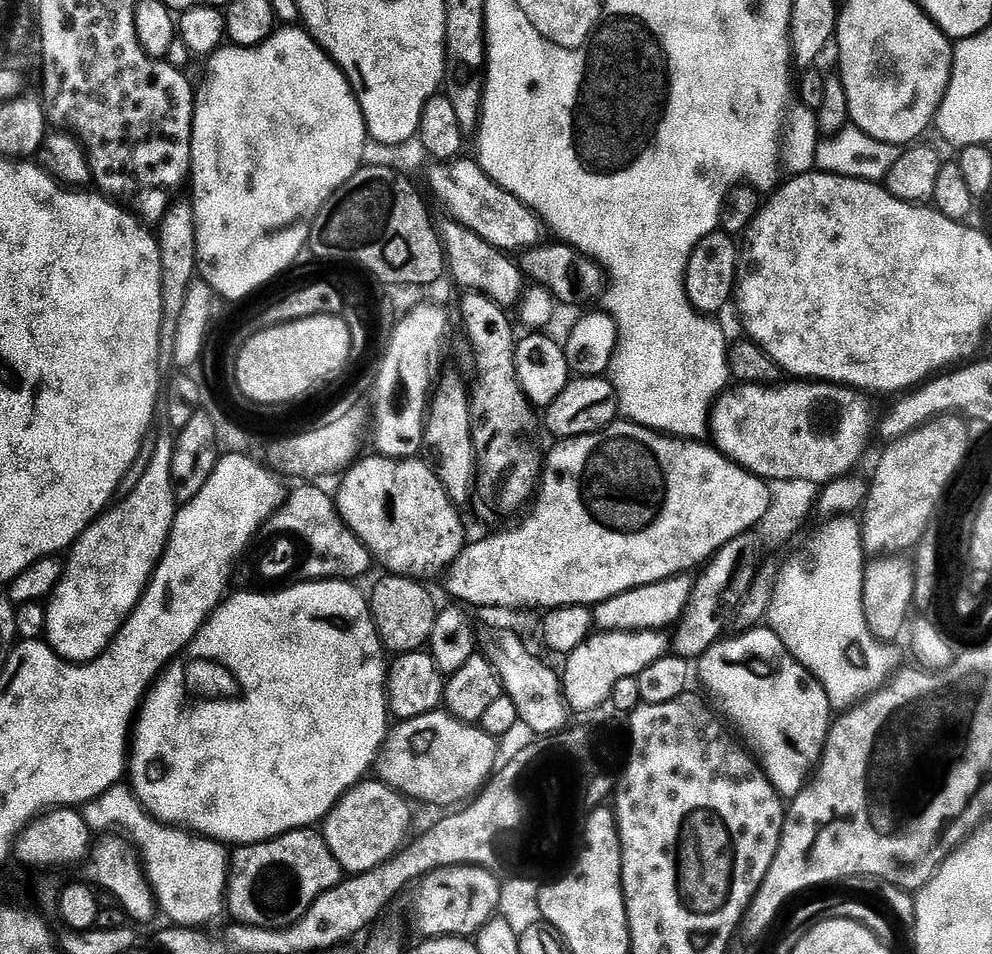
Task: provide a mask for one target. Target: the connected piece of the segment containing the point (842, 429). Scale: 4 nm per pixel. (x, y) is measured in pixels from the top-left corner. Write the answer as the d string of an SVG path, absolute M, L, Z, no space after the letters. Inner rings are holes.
M788 383L792 384L740 384L725 391L710 417L710 436L715 447L746 471L767 481L809 479L825 486L849 475L864 452L868 427L874 424L874 416L872 420L872 412L864 401L865 393L843 384ZM843 392L844 412L824 397L840 396Z

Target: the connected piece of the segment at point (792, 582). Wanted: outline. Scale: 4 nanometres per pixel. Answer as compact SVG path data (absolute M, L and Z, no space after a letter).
M834 518L828 523L830 524L826 525L793 560L783 561L780 569L780 577L777 580L776 592L773 594L772 604L768 608L766 620L772 631L776 633L779 640L786 646L788 653L824 687L828 695L828 701L832 703L833 709L847 710L853 704L865 699L869 694L883 689L880 687L884 683L884 687L889 683L890 677L897 667L897 665L895 666L896 652L892 649L895 647L891 643L876 639L875 634L873 634L870 626L866 622L866 614L864 613L864 570L866 567L866 553L864 551L864 538L861 525L857 521L855 524L852 518Z

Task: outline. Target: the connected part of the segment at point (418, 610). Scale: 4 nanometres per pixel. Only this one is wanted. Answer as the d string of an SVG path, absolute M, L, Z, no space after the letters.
M384 574L372 592L370 588L372 617L389 653L419 652L431 641L438 603L420 584L419 579L410 576Z

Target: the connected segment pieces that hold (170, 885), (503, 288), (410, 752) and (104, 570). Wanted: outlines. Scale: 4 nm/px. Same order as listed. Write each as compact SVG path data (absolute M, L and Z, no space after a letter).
M128 786L103 792L96 800L83 805L82 815L93 833L108 834L111 828L125 832L120 834L134 845L152 885L159 911L165 912L173 925L208 926L212 916L225 915L230 852L223 843L157 820Z
M448 218L445 221L444 225L439 225L438 231L440 239L444 241L446 268L450 276L461 284L461 289L484 292L491 300L498 302L501 308L511 309L511 304L513 307L521 299L526 288L526 277L520 271L519 263L509 253L495 248L457 220Z
M447 710L401 720L389 731L374 765L379 779L409 801L437 804L440 810L471 801L498 768L497 737L475 723L464 723Z
M162 428L161 432L155 433L154 458L150 458L150 466L146 466L146 474L142 474L138 486L134 486L134 490L119 501L121 504L113 503L104 515L98 516L76 539L76 543L67 553L68 560L66 559L64 564L64 572L60 576L58 586L46 601L46 643L62 659L73 664L86 664L89 660L96 660L106 651L109 642L120 633L120 627L128 621L128 616L144 597L148 581L151 580L156 565L164 557L164 548L168 545L178 511L178 501L172 481L176 436L172 428Z

